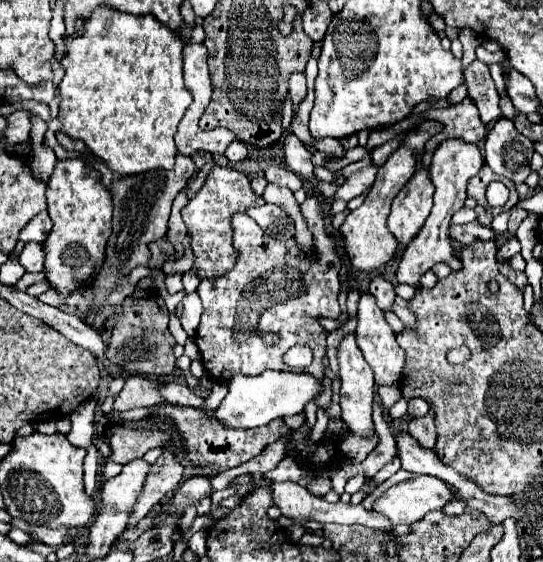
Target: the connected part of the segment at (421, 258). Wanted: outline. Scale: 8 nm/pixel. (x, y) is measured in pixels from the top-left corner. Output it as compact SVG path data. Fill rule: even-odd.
M444 140L434 150L432 164L430 164L430 178L432 178L432 184L436 188L436 192L434 192L434 208L432 208L428 220L424 222L424 226L420 228L418 236L404 250L404 256L400 260L398 274L396 274L398 282L416 286L420 276L426 270L430 270L436 262L445 262L449 264L452 270L459 270L462 267L459 258L454 256L452 242L448 238L448 226L450 226L452 214L464 206L468 180L472 176L476 176L482 166L484 166L484 156L482 156L482 152L480 152L480 148L476 144L466 144L464 140Z

